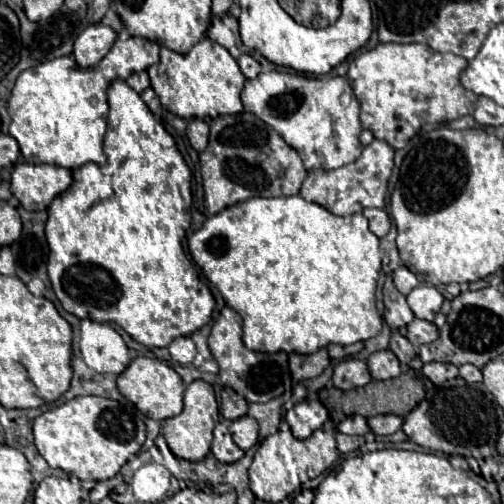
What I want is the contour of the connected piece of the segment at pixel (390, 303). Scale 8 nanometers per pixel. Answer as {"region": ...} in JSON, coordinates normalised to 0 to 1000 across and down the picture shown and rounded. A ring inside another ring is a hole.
{"region":[[[776,550],[764,554],[760,565],[760,597],[764,597],[764,637],[776,653],[792,653],[804,649],[808,641],[815,641],[823,633],[819,617],[808,605],[808,593],[784,573]]]}

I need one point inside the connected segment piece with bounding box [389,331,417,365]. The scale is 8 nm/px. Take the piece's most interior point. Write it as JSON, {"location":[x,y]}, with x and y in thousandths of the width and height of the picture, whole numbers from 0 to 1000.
{"location":[794,687]}

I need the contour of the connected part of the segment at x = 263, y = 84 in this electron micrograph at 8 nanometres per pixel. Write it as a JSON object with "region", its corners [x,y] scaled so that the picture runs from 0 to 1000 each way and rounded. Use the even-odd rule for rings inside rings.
{"region":[[[538,141],[538,145],[518,145],[506,157],[494,157],[482,173],[478,200],[482,216],[490,224],[506,224],[522,244],[538,248],[565,280],[577,288],[601,315],[605,335],[669,335],[688,323],[700,323],[716,308],[716,248],[712,248],[712,200],[688,165],[685,153],[653,153],[653,157],[613,157],[601,153],[601,173],[589,161],[589,149],[577,145],[558,145],[558,141]]]}

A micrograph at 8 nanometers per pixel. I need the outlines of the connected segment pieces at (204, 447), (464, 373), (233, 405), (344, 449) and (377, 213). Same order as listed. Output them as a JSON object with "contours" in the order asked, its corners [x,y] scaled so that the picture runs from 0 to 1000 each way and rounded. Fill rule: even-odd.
{"contours":[[[[383,756],[367,772],[363,815],[339,831],[319,835],[319,847],[323,847],[323,867],[331,871],[331,883],[343,895],[343,903],[387,919],[415,899],[415,887],[423,875],[423,847],[431,835],[435,835],[435,804],[423,780],[423,768],[407,756]]],[[[919,724],[919,728],[911,728],[911,744],[927,756],[927,760],[942,760],[942,756],[958,756],[958,744],[954,744],[954,736],[942,728],[942,724]]],[[[446,768],[438,776],[438,823],[450,835],[466,835],[490,823],[490,796],[478,784],[470,784],[458,768]]],[[[665,859],[665,871],[669,871],[669,887],[677,899],[700,899],[724,879],[720,867],[696,867],[696,863],[681,863],[681,859]]],[[[724,415],[720,427],[732,438],[732,454],[748,466],[748,470],[764,470],[772,462],[776,450],[776,435],[768,427],[764,415]]]]}

